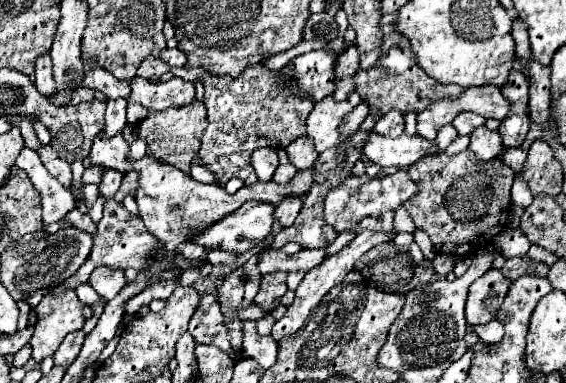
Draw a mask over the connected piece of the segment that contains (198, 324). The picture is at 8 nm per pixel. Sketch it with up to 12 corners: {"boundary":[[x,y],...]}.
{"boundary":[[203,294],[189,332],[199,344],[215,344],[231,358],[229,334],[217,298]]}

